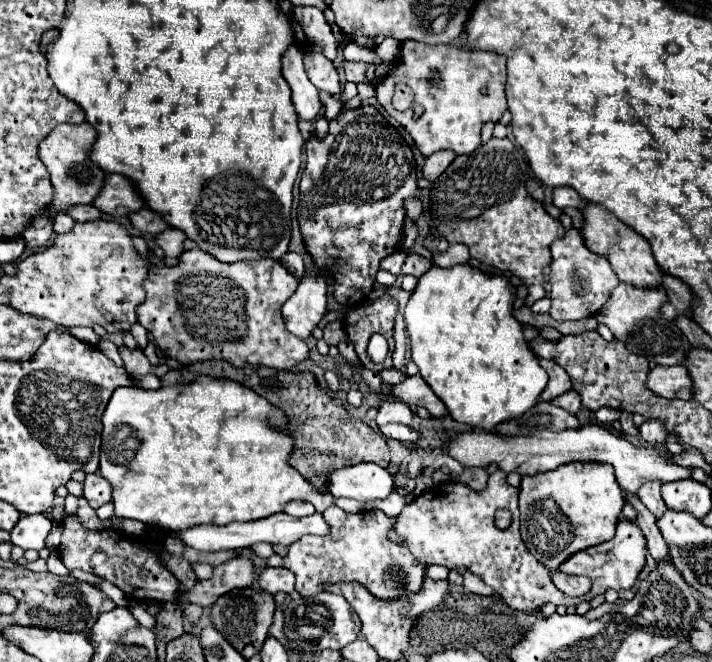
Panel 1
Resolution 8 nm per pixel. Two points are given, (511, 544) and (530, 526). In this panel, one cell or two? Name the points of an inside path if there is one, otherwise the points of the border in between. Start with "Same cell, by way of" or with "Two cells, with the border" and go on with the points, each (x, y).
Two cells, with the border (520, 489), (518, 505), (521, 510), (521, 538), (526, 544), (527, 550), (535, 557), (536, 563), (541, 563), (547, 568), (551, 582)

